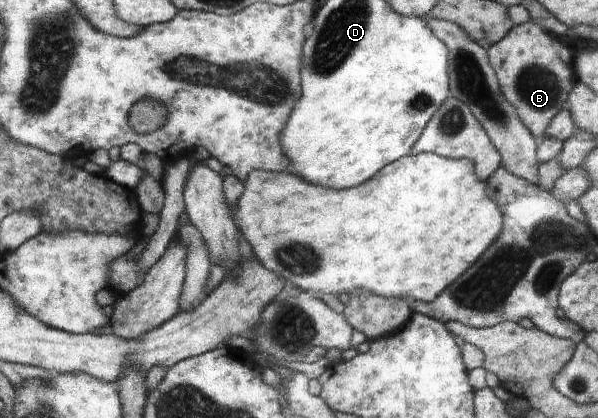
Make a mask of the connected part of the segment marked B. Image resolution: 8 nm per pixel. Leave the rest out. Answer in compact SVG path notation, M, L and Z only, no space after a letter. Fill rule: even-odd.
M532 19L523 24L516 24L500 42L487 49L503 94L515 107L518 117L531 131L537 143L547 136L553 118L568 107L572 89L571 65L562 63L556 53L556 38L552 37L552 34L544 33L540 26Z

